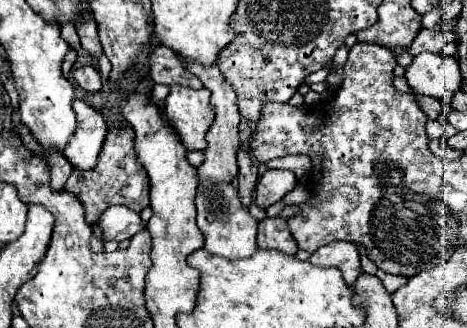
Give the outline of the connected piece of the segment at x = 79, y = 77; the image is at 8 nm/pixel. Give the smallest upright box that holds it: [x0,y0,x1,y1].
[71,67,101,93]

